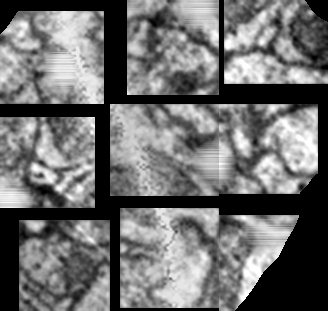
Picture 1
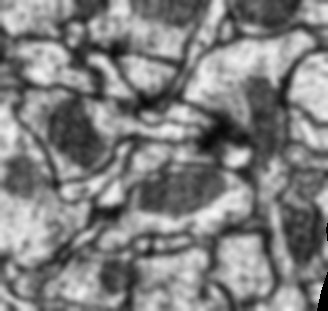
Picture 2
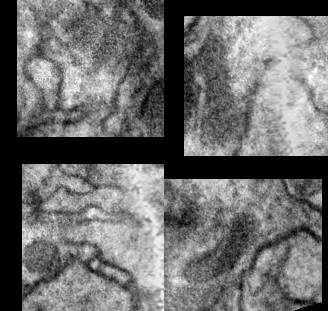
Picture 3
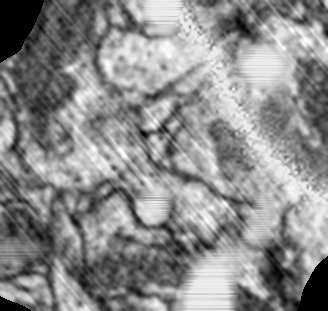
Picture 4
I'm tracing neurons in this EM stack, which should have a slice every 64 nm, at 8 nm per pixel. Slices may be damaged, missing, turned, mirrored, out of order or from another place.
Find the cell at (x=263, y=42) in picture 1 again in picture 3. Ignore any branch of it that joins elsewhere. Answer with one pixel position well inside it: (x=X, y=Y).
(x=114, y=125)

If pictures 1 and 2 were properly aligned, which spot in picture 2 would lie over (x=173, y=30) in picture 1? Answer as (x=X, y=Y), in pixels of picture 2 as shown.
(x=124, y=56)

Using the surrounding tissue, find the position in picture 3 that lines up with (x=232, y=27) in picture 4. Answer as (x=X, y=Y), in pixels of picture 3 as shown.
(x=44, y=214)

